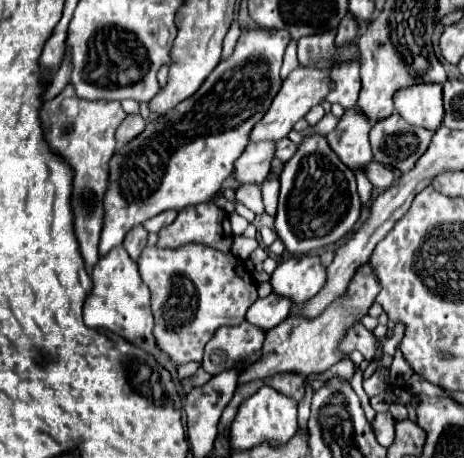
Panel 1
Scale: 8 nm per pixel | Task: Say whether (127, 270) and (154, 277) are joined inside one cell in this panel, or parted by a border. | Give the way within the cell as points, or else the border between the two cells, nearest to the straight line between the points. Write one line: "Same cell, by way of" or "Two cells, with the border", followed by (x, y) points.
Two cells, with the border (138, 261), (141, 278), (143, 278), (145, 284), (149, 286), (149, 290), (151, 290), (151, 308), (154, 314), (153, 334), (162, 352)

